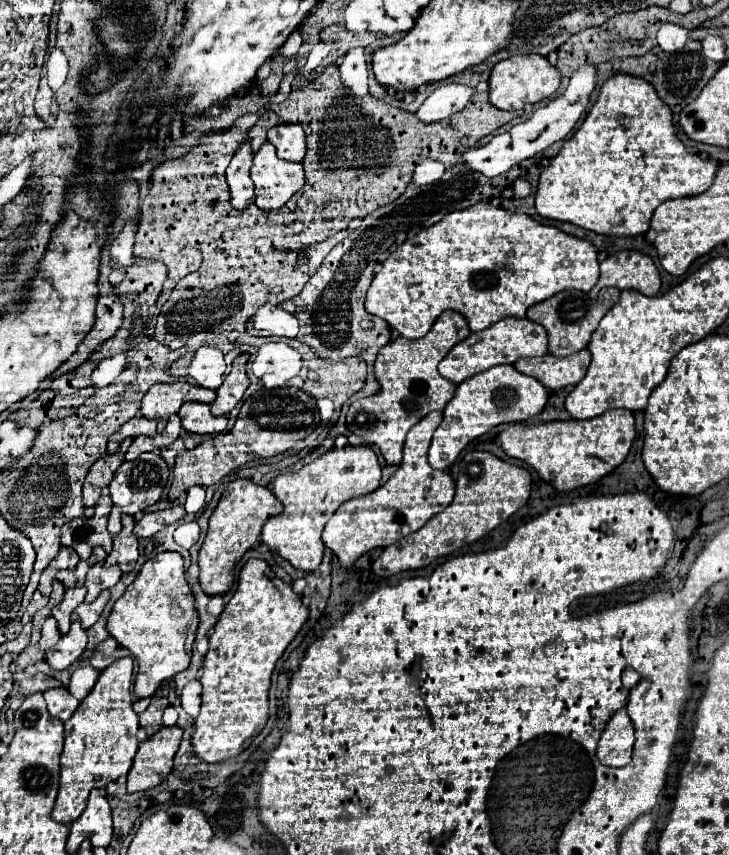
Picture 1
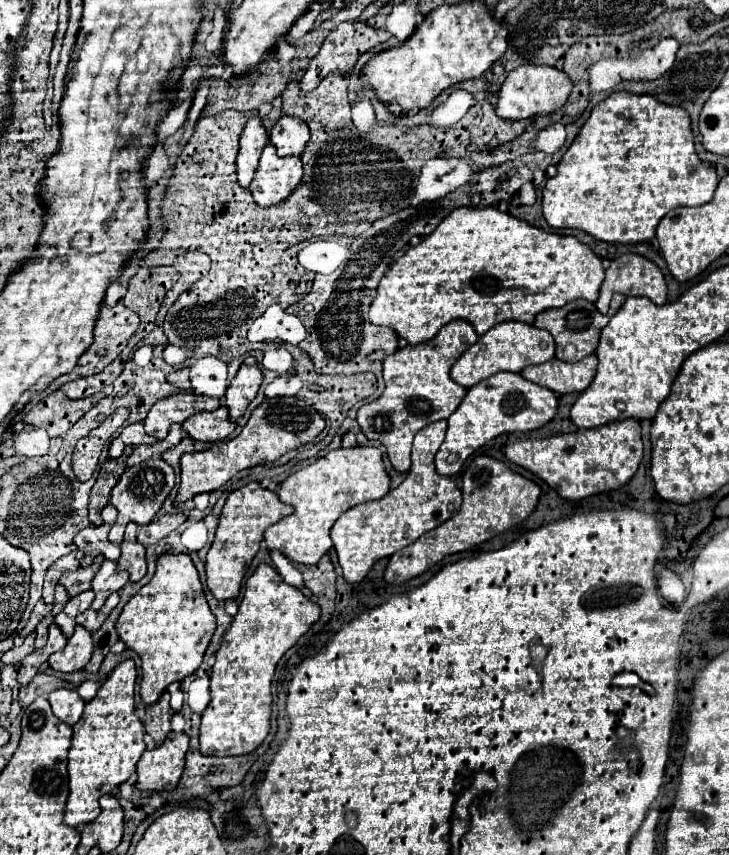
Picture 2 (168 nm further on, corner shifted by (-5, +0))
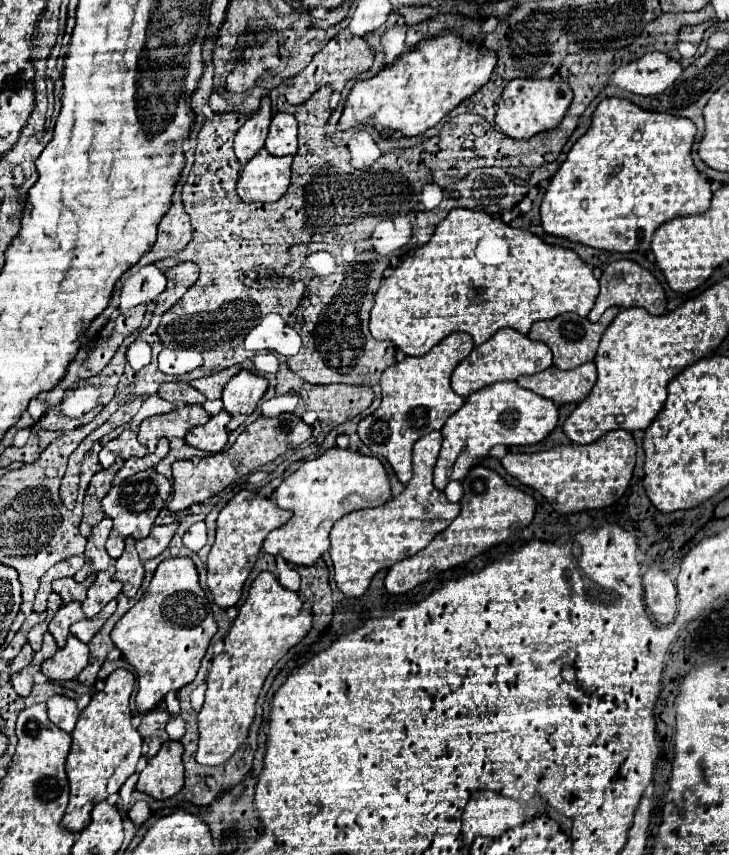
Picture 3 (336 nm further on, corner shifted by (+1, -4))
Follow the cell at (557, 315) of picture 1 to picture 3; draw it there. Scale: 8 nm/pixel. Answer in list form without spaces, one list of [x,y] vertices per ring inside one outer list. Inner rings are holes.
[[[617,306],[607,308],[605,314],[601,316],[601,320],[595,322],[595,324],[589,322],[587,318],[581,318],[579,314],[573,314],[573,312],[561,314],[561,316],[557,316],[557,318],[553,318],[553,320],[535,322],[535,324],[531,326],[529,338],[531,338],[531,340],[541,340],[541,342],[545,342],[545,344],[551,348],[551,352],[553,352],[553,364],[555,364],[559,370],[573,370],[573,368],[581,366],[581,364],[593,360],[593,356],[595,356],[595,352],[597,352],[597,346],[599,346],[599,340],[601,340],[605,328],[613,322],[613,318],[619,314],[619,310],[621,310],[621,308],[617,308]]]

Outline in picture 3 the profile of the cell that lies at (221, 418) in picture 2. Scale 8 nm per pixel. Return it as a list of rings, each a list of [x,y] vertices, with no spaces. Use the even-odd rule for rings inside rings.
[[[221,410],[217,416],[211,416],[211,420],[203,426],[197,426],[193,430],[189,430],[189,434],[185,436],[185,442],[193,448],[205,450],[205,452],[221,452],[227,444],[227,424],[229,424],[231,416]]]

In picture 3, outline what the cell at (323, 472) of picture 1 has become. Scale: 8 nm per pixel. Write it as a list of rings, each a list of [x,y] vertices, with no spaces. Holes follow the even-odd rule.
[[[335,446],[319,458],[303,462],[297,472],[279,484],[275,490],[275,502],[277,506],[291,510],[293,518],[285,526],[267,534],[263,550],[273,556],[283,556],[289,564],[313,566],[329,550],[329,530],[341,516],[353,510],[381,506],[389,498],[389,480],[379,458]]]

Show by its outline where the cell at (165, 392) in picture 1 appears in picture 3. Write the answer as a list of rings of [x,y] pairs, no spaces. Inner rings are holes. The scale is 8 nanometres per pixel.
[[[179,406],[167,414],[145,418],[139,426],[139,442],[145,444],[149,452],[153,452],[159,438],[183,438],[191,428],[207,424],[209,418],[211,416],[203,410],[203,406]]]

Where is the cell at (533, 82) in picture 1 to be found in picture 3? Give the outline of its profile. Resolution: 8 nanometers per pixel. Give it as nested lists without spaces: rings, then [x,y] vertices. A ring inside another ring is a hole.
[[[517,78],[517,80],[511,80],[501,94],[501,100],[497,104],[495,124],[503,134],[511,138],[531,138],[543,130],[555,128],[565,116],[571,100],[573,100],[573,92],[563,80]]]

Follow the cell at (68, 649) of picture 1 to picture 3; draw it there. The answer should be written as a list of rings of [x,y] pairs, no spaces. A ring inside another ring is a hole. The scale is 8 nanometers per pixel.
[[[69,636],[65,648],[41,664],[41,672],[49,680],[75,680],[89,662],[89,648],[79,638]]]

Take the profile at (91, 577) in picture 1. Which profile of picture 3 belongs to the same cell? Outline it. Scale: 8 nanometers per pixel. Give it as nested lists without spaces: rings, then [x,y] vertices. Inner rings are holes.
[[[111,566],[109,570],[105,572],[99,572],[95,582],[89,586],[89,592],[87,592],[87,600],[83,602],[83,612],[85,612],[85,618],[93,618],[99,614],[99,610],[113,598],[117,598],[117,594],[121,592],[121,582],[113,580],[113,574],[115,574],[115,568]]]

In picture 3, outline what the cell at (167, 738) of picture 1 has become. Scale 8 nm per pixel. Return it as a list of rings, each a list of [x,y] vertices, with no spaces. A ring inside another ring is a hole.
[[[167,740],[161,750],[149,758],[145,770],[139,774],[137,790],[153,796],[155,800],[167,800],[183,788],[183,744]]]

